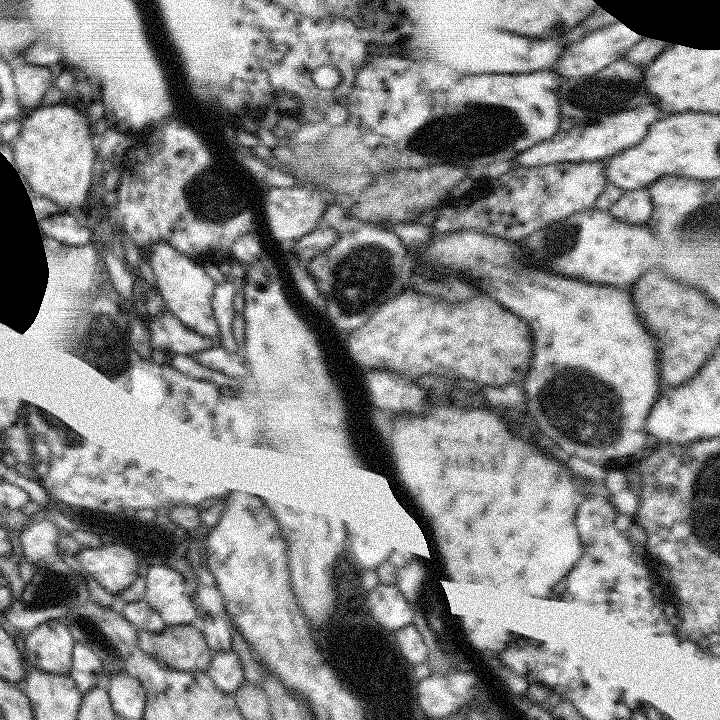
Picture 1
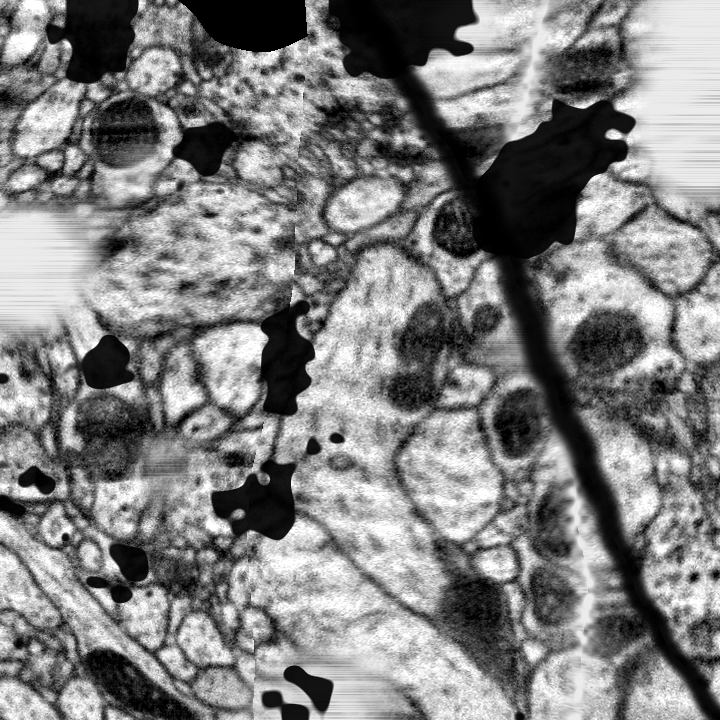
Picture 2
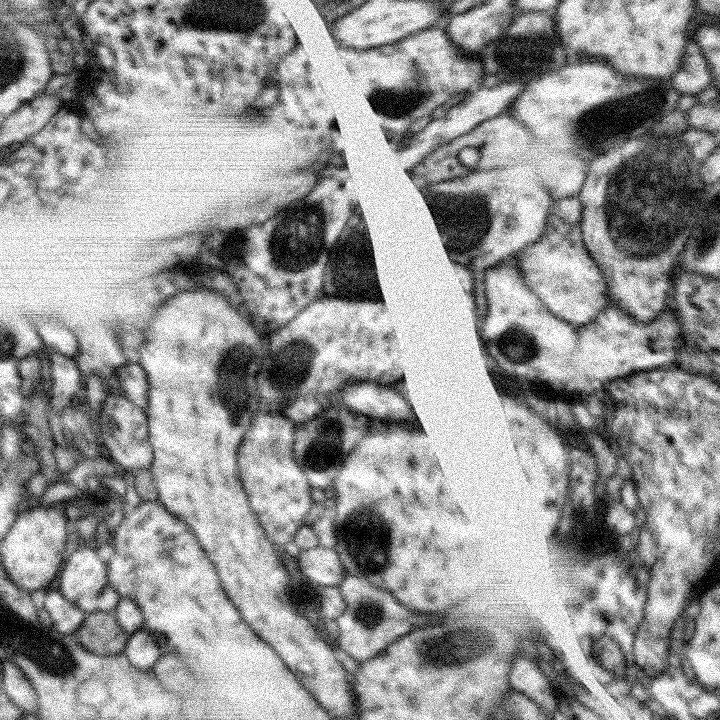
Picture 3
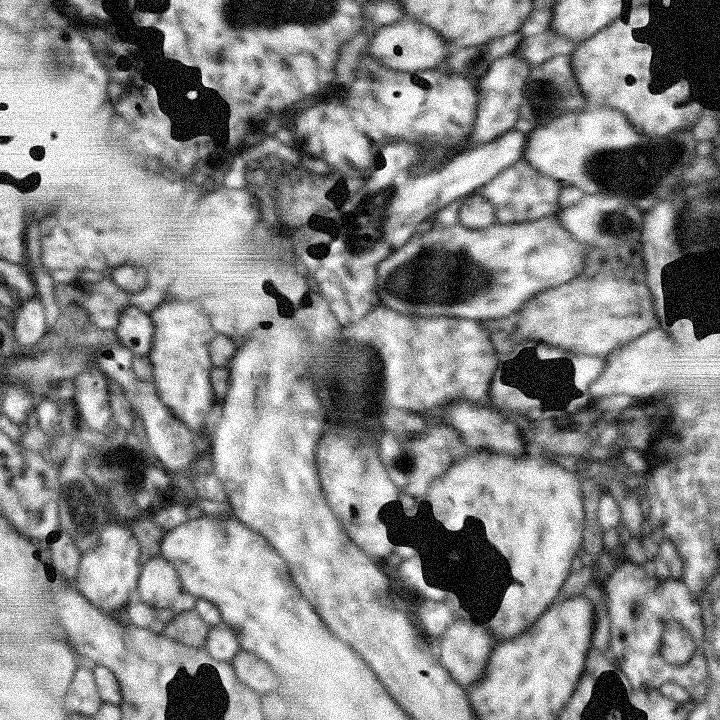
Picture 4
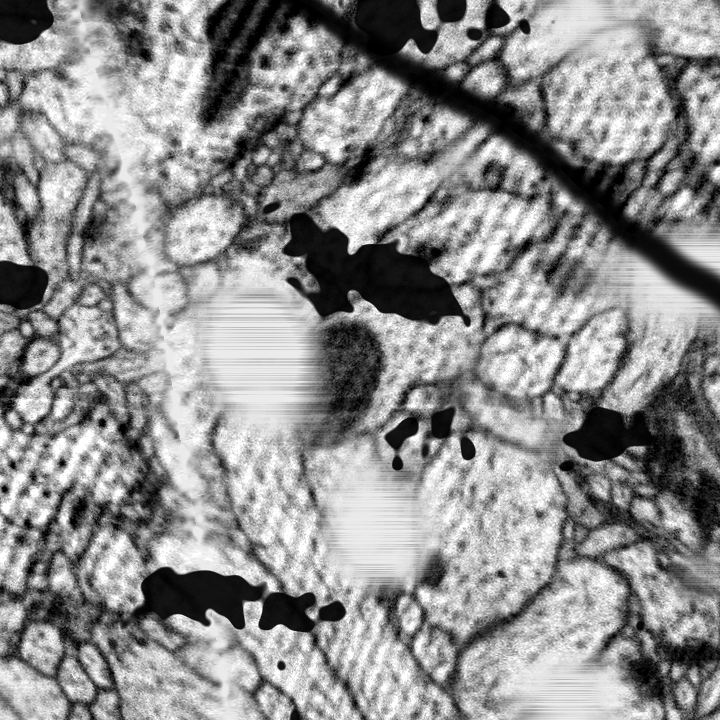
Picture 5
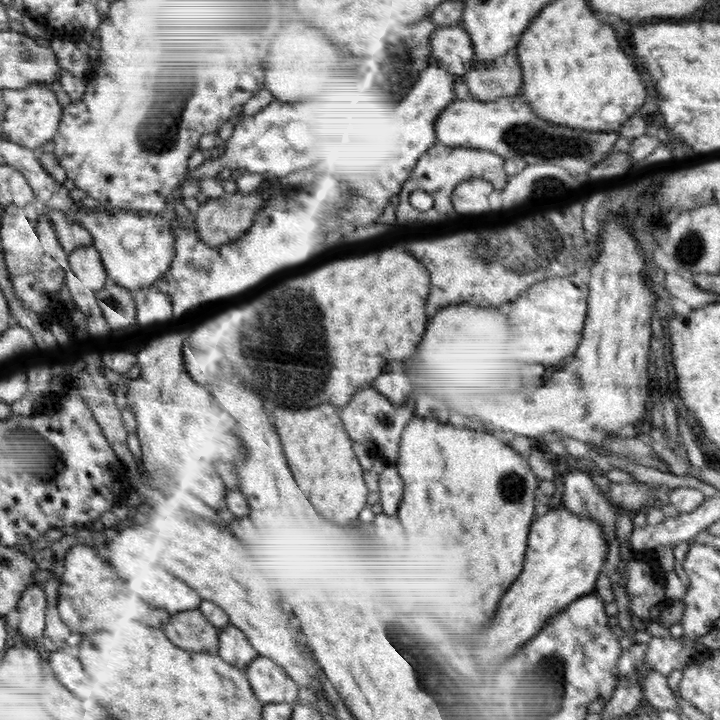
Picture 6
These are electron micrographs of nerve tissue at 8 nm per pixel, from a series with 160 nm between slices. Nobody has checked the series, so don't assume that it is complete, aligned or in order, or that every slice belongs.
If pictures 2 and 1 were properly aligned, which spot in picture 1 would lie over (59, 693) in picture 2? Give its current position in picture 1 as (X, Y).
(27, 635)

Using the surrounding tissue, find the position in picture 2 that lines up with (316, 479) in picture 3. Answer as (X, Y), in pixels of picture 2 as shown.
(513, 475)

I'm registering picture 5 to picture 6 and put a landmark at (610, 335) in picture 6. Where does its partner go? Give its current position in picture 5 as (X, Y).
(632, 370)

